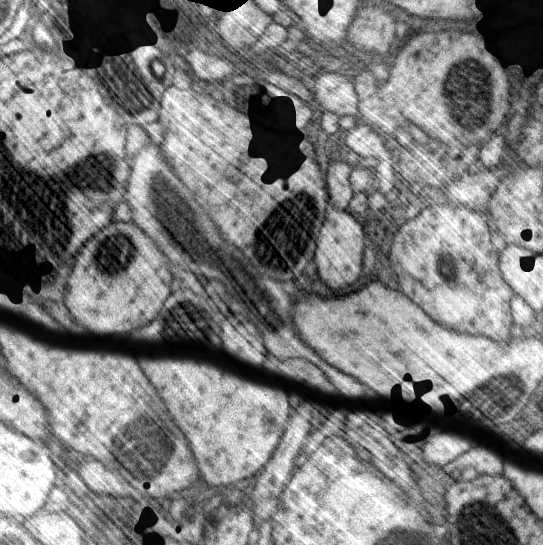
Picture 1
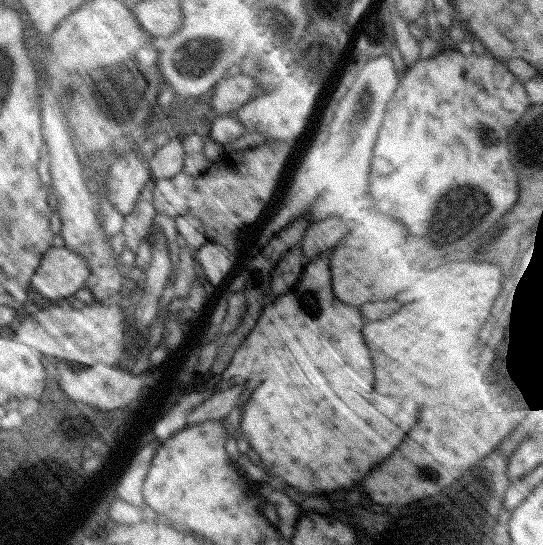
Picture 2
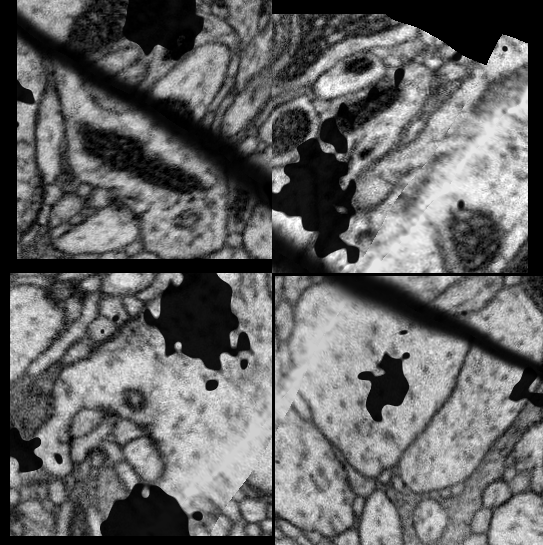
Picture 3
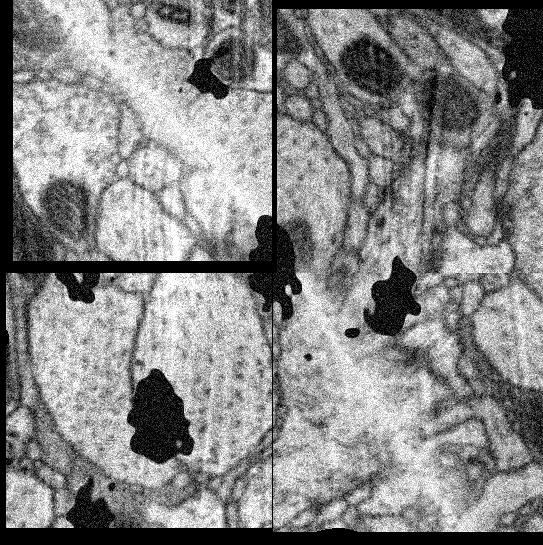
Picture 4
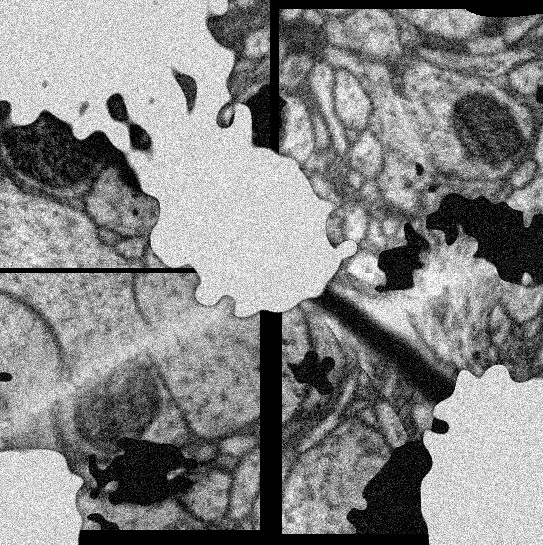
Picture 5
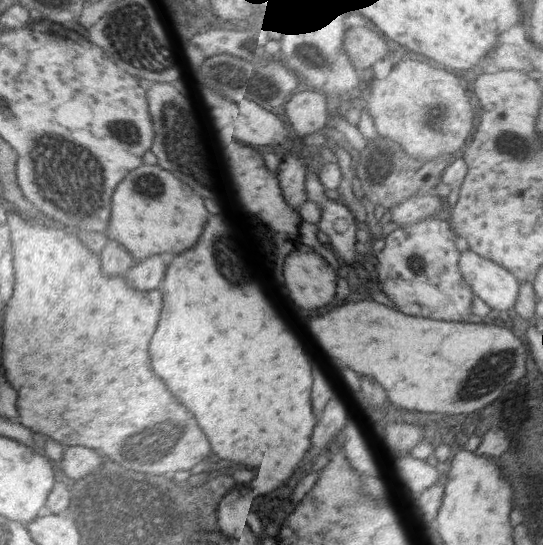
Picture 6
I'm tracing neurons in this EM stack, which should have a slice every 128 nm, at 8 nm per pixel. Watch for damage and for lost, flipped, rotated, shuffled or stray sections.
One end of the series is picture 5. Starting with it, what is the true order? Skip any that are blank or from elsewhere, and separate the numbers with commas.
5, 1, 6, 2, 4, 3

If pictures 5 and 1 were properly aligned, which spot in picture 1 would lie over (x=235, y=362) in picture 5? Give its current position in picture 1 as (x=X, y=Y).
(x=244, y=397)

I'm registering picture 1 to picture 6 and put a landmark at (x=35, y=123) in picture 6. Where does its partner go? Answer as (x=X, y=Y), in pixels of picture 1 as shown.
(x=10, y=165)

